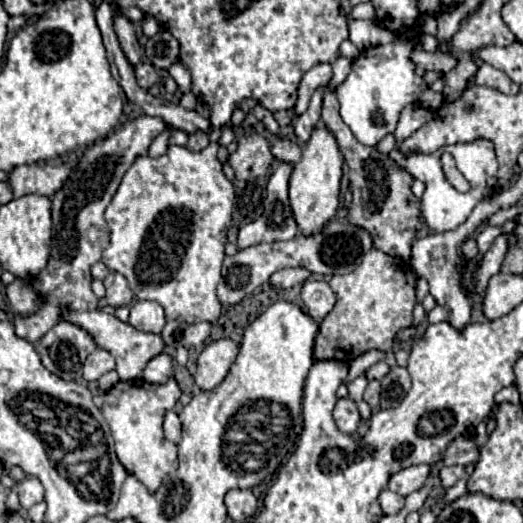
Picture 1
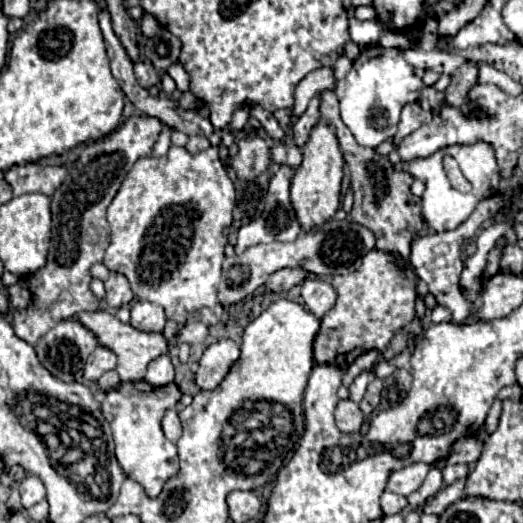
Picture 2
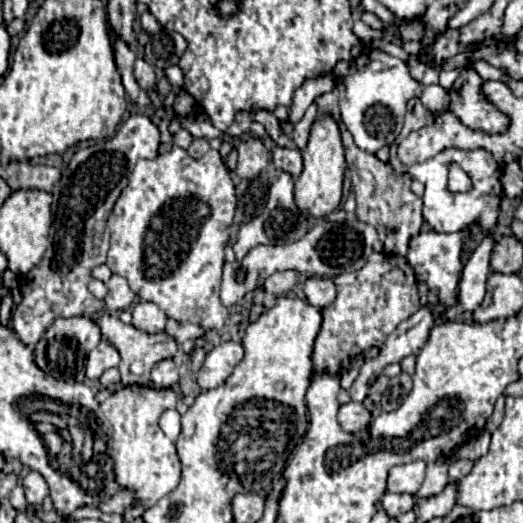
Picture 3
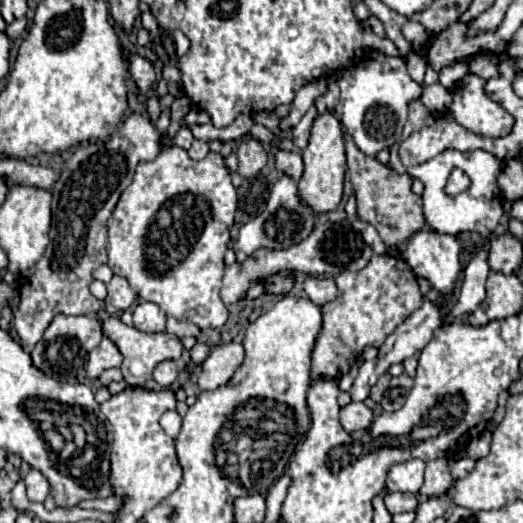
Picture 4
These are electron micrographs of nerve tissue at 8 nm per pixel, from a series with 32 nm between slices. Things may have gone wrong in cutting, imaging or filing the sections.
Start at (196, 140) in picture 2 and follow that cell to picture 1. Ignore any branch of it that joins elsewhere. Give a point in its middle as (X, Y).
(198, 142)

